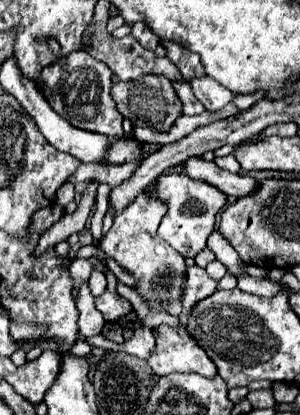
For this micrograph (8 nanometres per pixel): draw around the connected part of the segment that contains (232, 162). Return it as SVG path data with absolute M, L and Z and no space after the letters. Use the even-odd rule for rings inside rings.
M229 154L229 156L225 156L225 158L215 158L215 164L217 164L219 168L223 168L223 170L229 170L229 172L239 172L239 170L241 170L241 166L239 166L239 162L235 160L233 154Z

